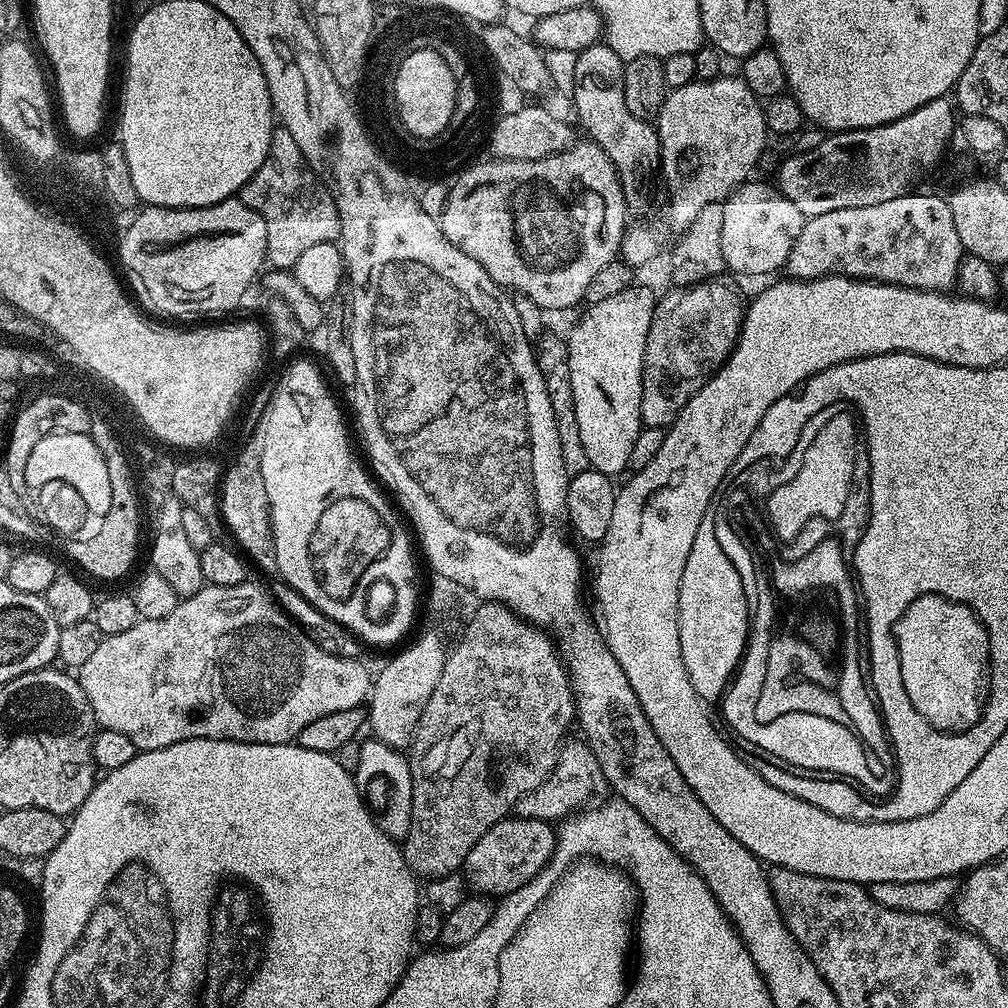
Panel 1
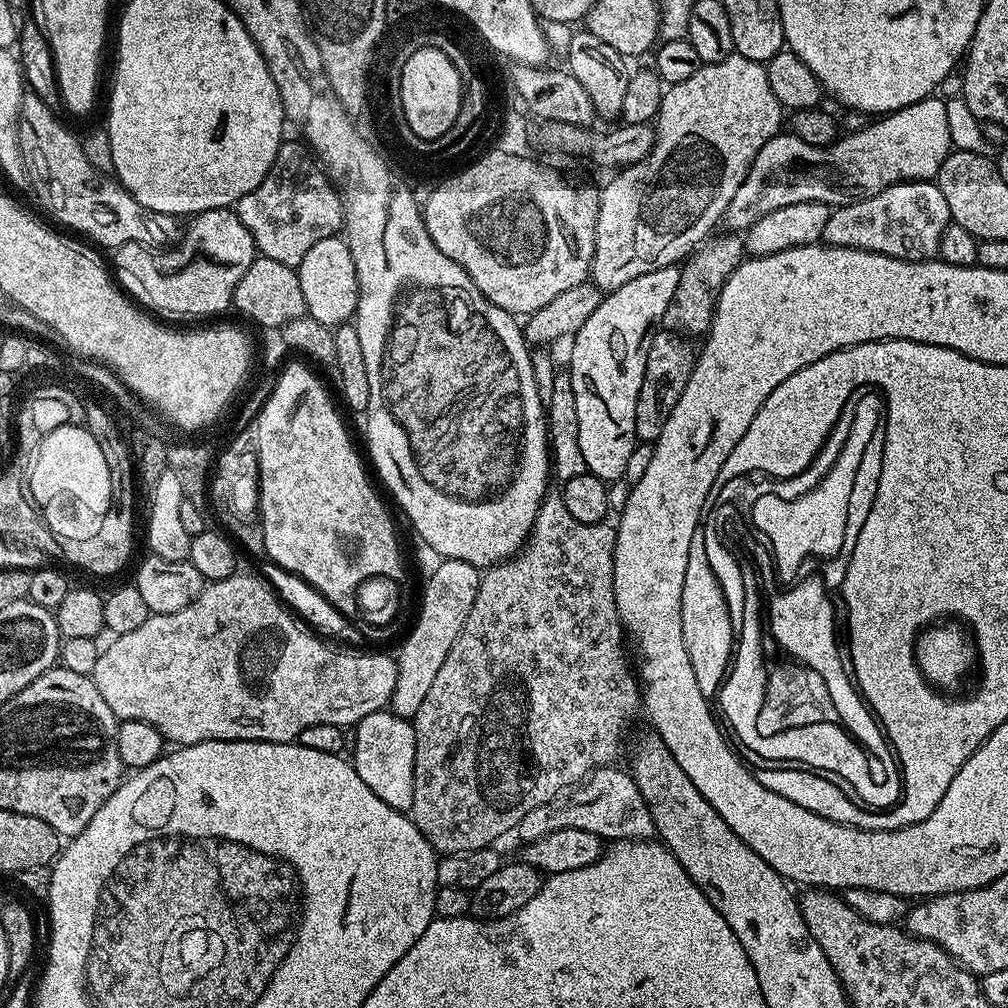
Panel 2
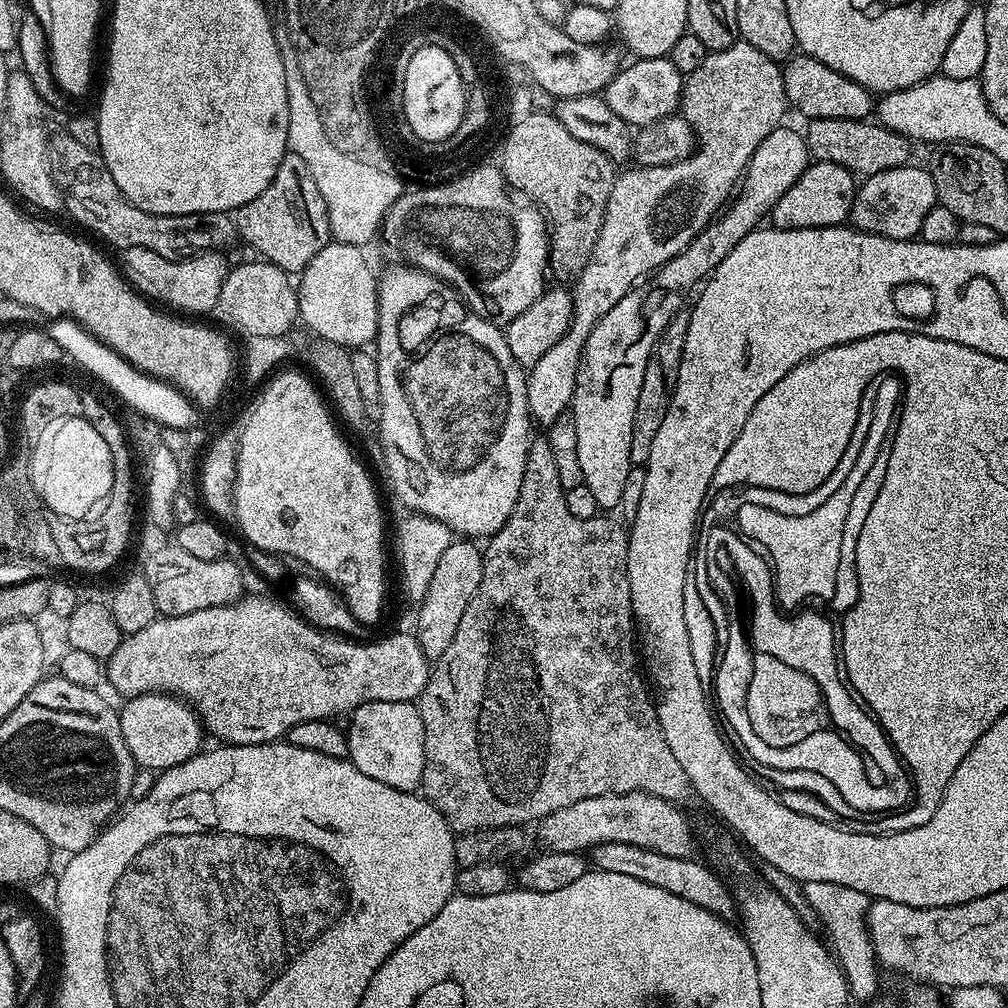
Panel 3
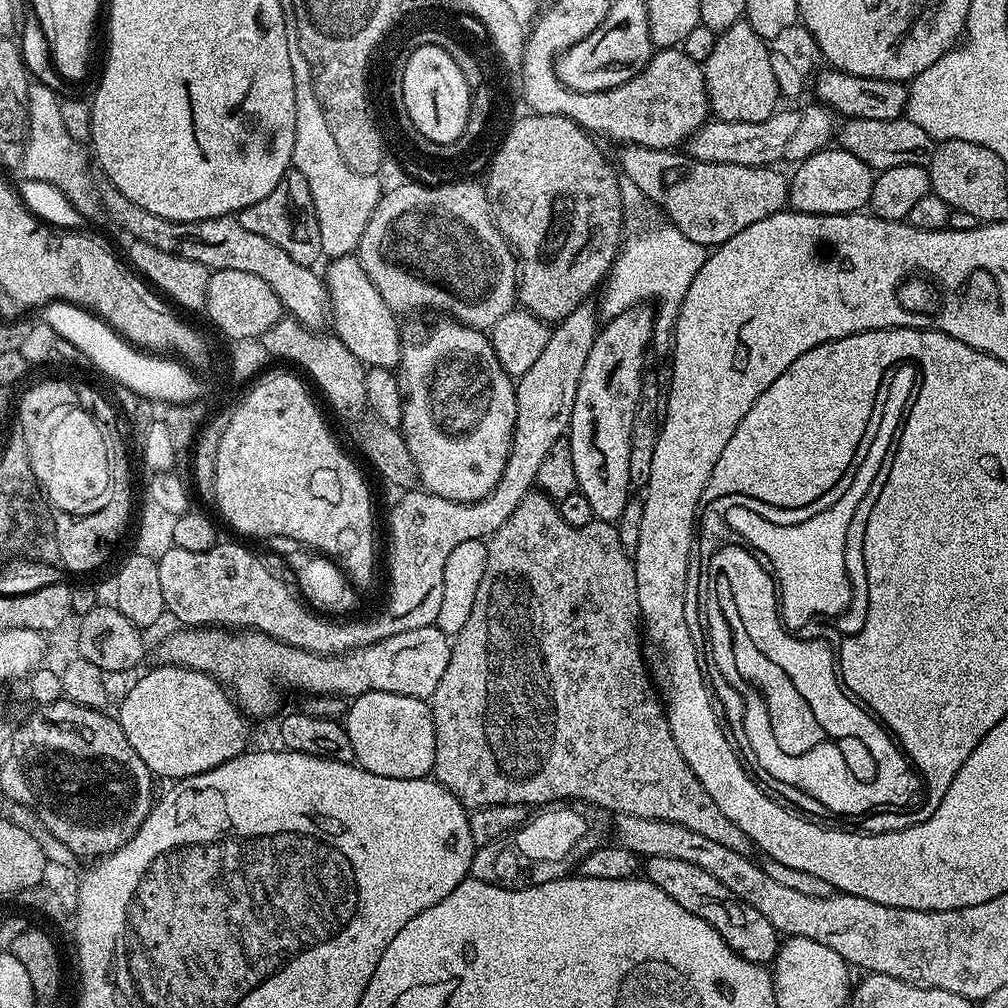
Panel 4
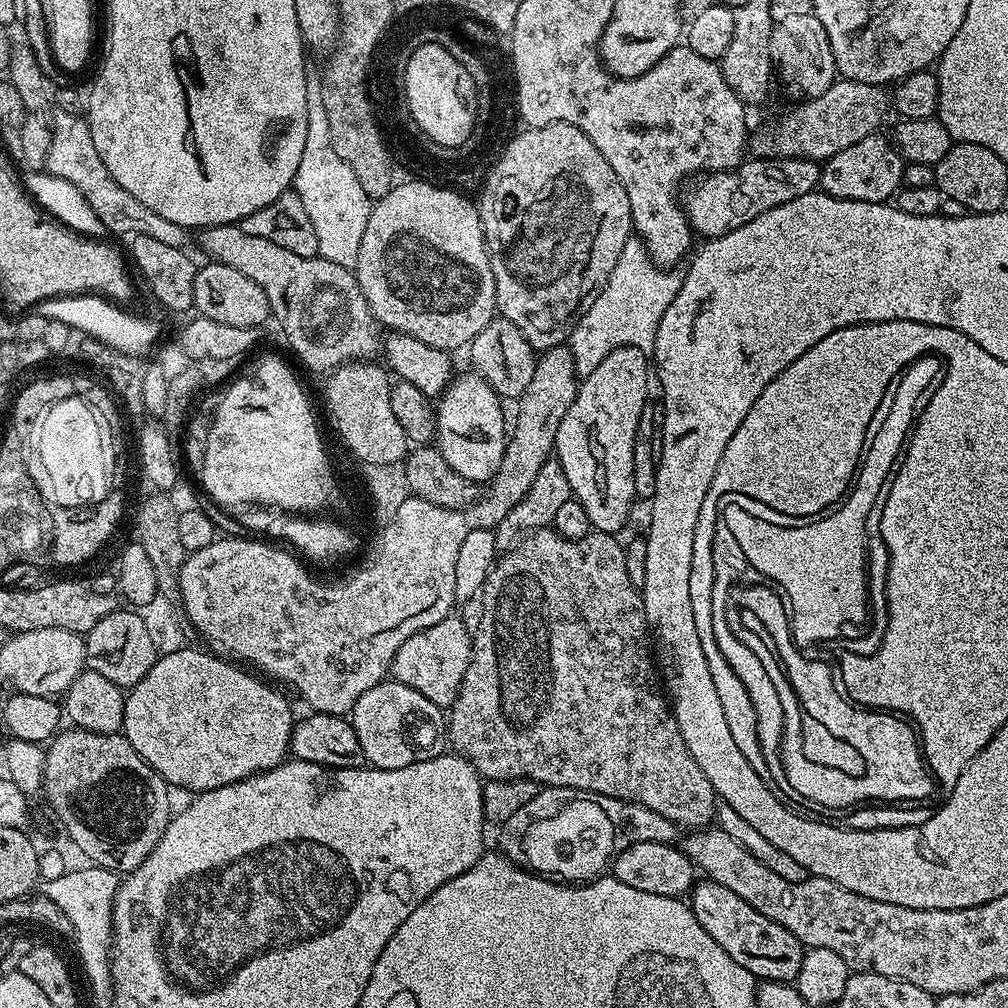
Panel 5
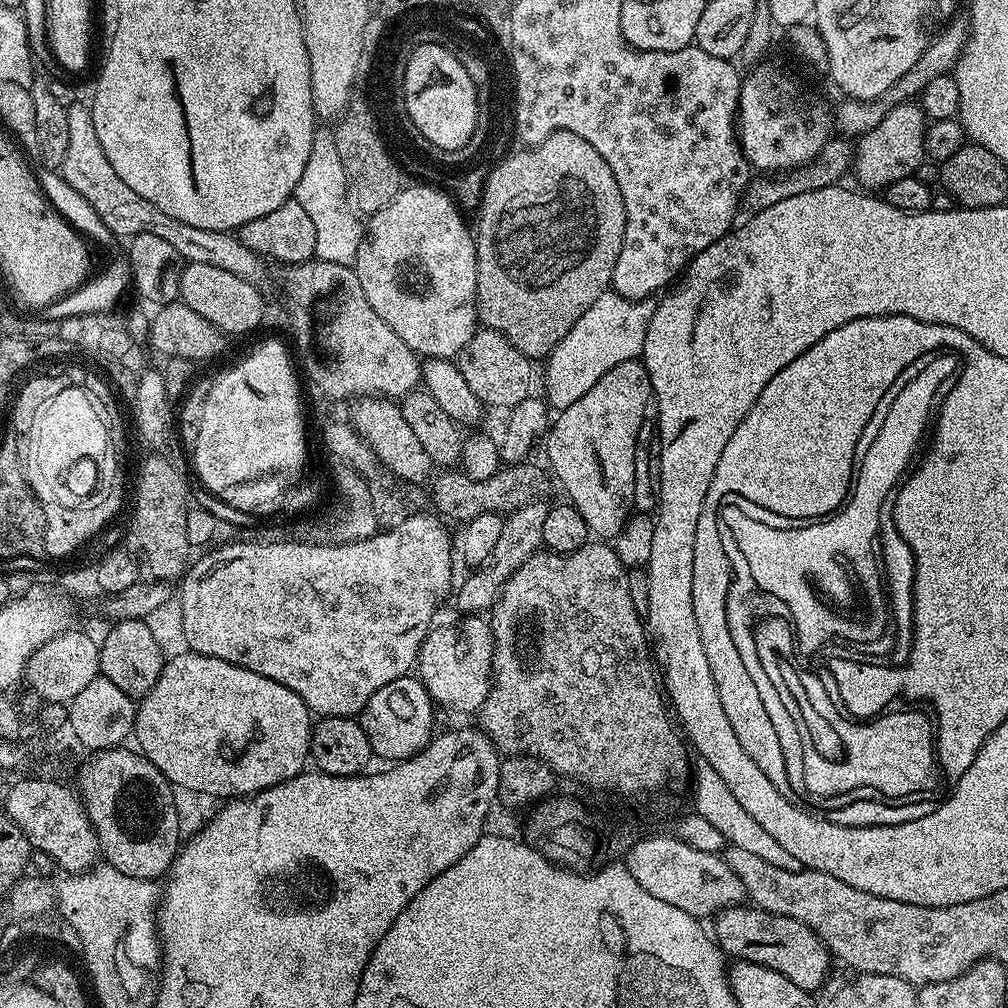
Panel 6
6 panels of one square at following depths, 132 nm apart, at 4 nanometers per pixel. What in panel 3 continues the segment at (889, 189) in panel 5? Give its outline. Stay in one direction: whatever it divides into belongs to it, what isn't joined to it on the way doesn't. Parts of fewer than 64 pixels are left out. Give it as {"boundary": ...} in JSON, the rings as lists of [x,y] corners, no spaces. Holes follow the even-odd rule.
{"boundary":[[[821,160],[809,163],[808,169],[778,198],[770,220],[777,228],[839,228],[849,223],[858,187],[857,177],[848,168]]]}

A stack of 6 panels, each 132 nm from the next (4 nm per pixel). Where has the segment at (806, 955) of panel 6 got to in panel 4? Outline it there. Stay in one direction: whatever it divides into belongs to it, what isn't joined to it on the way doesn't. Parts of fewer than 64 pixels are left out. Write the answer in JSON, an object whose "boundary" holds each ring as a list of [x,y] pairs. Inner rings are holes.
{"boundary":[[[649,856],[646,860],[646,878],[651,884],[658,886],[662,894],[670,894],[670,898],[674,898],[674,902],[678,902],[682,910],[690,910],[690,914],[702,918],[702,922],[712,927],[716,935],[726,942],[726,946],[746,958],[746,962],[768,966],[775,961],[776,949],[782,943],[776,928],[770,926],[770,922],[766,922],[766,918],[762,918],[762,914],[758,914],[754,906],[742,902],[734,893],[726,890],[726,886],[722,886],[722,882],[714,878],[714,874],[706,874],[702,866],[681,862],[679,858]]]}

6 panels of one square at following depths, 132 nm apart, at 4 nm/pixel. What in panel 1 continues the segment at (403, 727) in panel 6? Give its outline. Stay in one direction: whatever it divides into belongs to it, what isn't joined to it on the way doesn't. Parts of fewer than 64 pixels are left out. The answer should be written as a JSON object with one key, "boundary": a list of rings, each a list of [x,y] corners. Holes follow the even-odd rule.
{"boundary":[[[368,738],[360,744],[358,770],[354,779],[364,805],[376,819],[376,825],[391,840],[403,842],[410,834],[412,821],[412,765],[409,757],[401,749],[392,748],[386,742]]]}

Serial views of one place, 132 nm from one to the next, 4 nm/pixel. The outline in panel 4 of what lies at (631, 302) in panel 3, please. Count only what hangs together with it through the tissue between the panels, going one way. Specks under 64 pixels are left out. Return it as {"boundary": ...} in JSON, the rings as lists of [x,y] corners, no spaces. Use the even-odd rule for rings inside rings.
{"boundary":[[[645,302],[636,304],[630,310],[626,310],[622,314],[611,317],[607,321],[608,324],[599,329],[596,334],[596,341],[590,350],[590,358],[586,358],[586,366],[582,369],[582,378],[578,382],[578,394],[574,398],[574,414],[570,431],[567,433],[566,439],[570,442],[570,450],[574,454],[574,474],[578,474],[578,491],[586,498],[586,502],[590,502],[590,510],[593,517],[597,520],[605,522],[615,522],[619,520],[622,510],[627,506],[630,499],[630,442],[632,441],[632,427],[634,426],[634,418],[636,417],[636,407],[640,405],[640,388],[644,385],[644,373],[646,365],[644,365],[644,355],[649,355],[650,345],[652,343],[652,321],[654,319],[654,308],[651,303]]]}

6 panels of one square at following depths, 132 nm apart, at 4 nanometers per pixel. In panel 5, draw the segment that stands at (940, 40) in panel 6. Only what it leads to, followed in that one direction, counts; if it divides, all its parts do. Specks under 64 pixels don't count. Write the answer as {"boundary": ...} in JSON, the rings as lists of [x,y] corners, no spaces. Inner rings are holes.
{"boundary":[[[840,78],[830,85],[829,89],[820,97],[805,100],[795,106],[797,108],[793,112],[788,112],[785,116],[778,117],[773,124],[764,124],[757,132],[755,129],[751,133],[750,152],[753,157],[761,160],[775,160],[786,156],[817,162],[829,160],[834,154],[847,150],[849,146],[854,146],[854,142],[862,142],[862,138],[873,135],[879,129],[876,127],[883,122],[888,108],[890,112],[890,92],[887,87],[878,84]]]}

